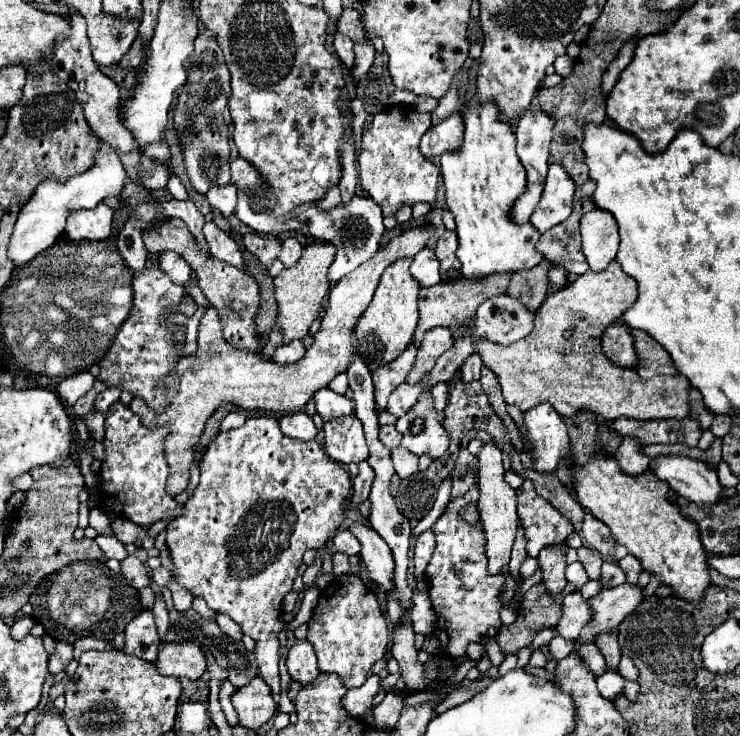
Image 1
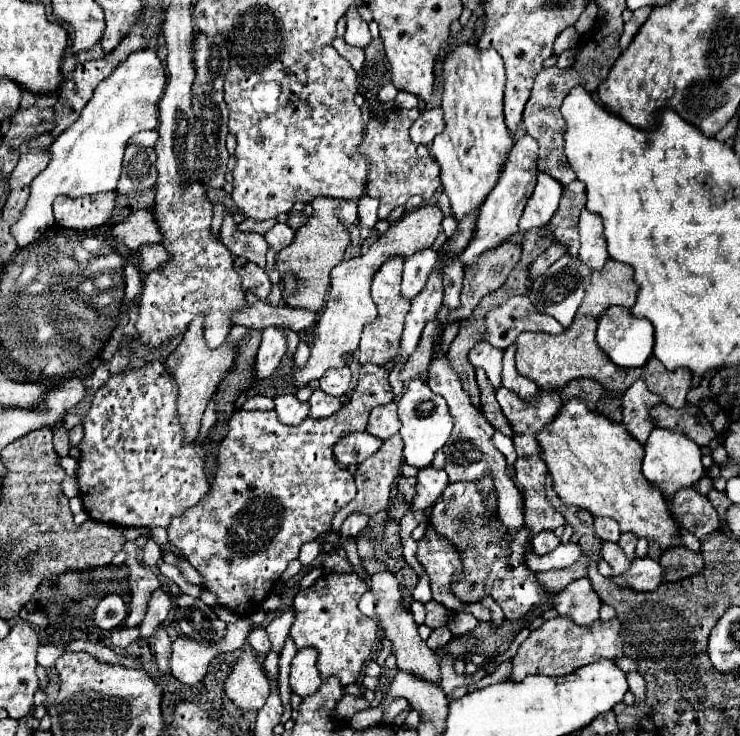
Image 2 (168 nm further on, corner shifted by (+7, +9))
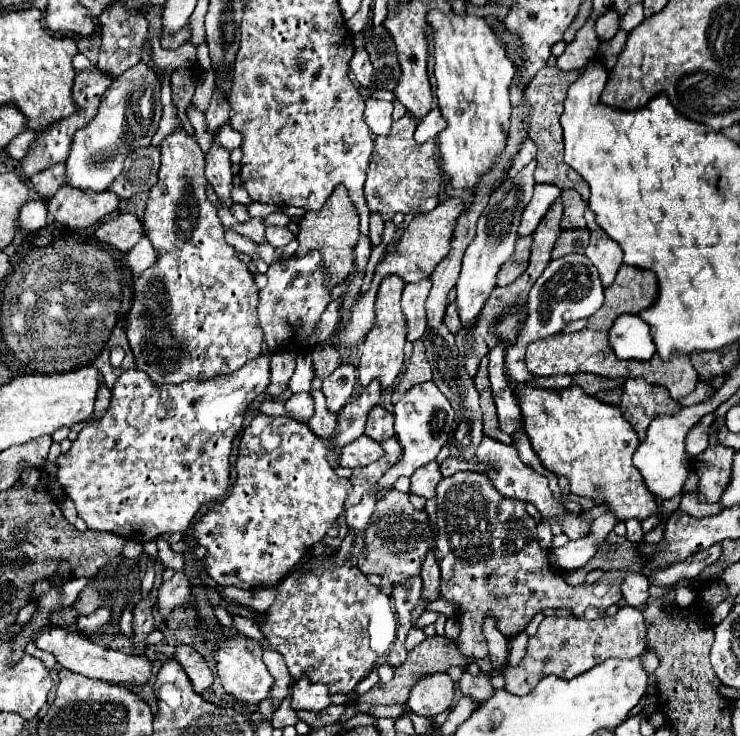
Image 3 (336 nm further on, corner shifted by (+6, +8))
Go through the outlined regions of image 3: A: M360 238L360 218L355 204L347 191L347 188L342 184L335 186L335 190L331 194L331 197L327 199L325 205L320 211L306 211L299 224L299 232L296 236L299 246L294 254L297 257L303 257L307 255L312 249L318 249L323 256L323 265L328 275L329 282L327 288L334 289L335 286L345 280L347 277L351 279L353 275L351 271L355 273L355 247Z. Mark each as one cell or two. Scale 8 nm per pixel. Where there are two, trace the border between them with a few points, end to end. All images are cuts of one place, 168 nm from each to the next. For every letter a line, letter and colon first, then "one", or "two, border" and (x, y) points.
A: one

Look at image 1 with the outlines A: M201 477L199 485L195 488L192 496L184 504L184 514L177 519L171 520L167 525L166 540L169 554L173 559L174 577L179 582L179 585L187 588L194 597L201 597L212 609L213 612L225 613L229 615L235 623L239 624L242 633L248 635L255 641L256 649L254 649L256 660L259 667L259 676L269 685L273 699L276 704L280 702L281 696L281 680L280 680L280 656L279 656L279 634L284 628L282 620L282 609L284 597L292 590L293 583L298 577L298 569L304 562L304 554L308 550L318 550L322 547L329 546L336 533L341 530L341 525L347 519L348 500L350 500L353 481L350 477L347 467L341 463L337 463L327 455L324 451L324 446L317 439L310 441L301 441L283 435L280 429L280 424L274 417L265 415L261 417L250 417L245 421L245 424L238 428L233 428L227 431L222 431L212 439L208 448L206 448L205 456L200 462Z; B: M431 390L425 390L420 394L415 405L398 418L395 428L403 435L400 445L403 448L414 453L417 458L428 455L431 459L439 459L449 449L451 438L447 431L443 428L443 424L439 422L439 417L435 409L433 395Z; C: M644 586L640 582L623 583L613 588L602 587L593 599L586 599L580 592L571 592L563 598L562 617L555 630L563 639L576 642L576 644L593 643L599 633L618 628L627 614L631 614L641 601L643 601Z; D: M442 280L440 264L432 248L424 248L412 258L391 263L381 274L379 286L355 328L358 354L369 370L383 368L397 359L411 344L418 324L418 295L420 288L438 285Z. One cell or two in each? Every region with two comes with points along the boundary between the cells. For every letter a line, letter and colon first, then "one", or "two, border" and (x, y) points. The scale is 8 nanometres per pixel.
A: one
B: one
C: two, border (588, 601), (587, 604), (592, 611), (592, 616), (581, 630), (579, 638), (575, 641)
D: two, border (412, 258), (409, 266), (410, 275), (420, 287)

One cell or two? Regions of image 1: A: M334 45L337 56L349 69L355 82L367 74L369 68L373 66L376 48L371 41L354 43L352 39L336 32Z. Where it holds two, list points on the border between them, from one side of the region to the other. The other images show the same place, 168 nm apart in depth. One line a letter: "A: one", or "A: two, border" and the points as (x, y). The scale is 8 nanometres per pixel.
A: two, border (354, 43), (354, 58), (352, 72)

